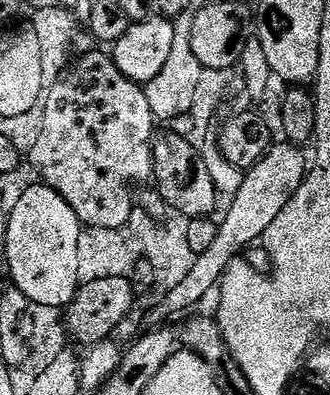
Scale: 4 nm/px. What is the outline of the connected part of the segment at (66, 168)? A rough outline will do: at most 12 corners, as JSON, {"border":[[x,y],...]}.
{"border":[[114,56],[46,90],[29,160],[84,226],[155,175],[146,88]]}

